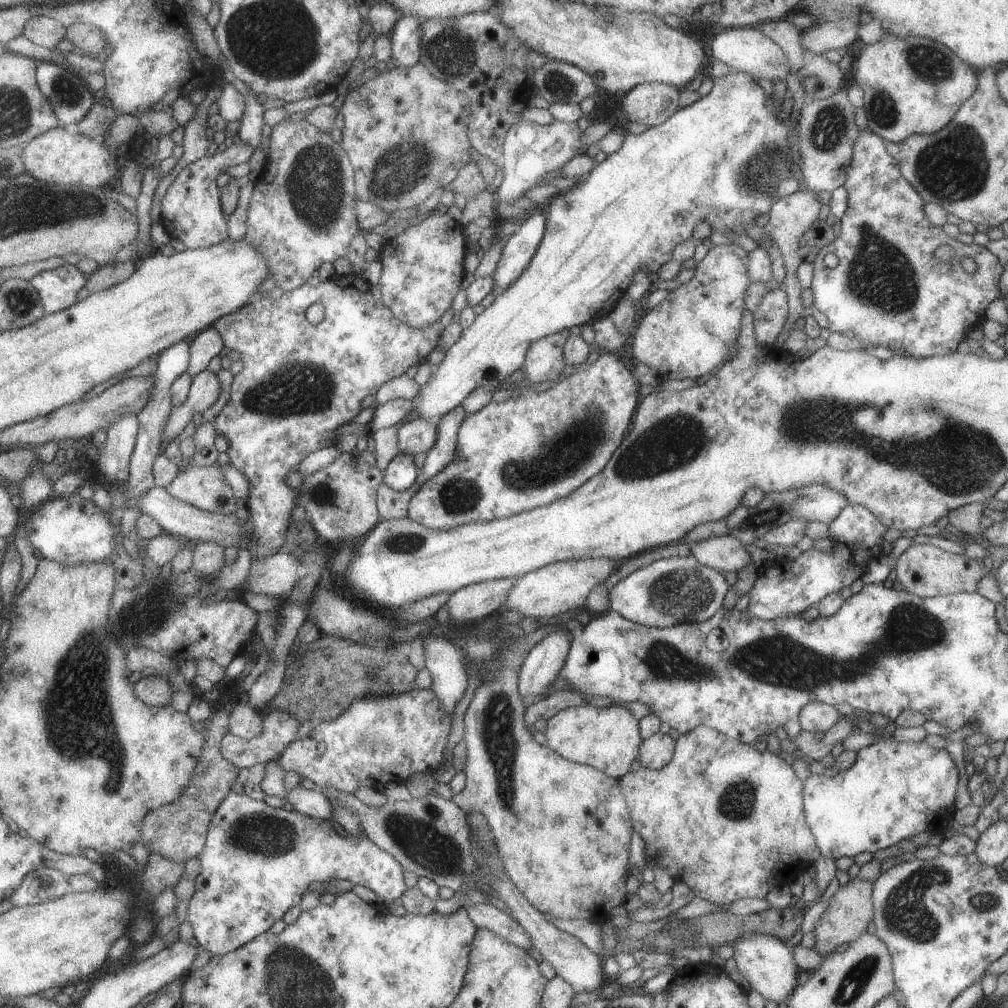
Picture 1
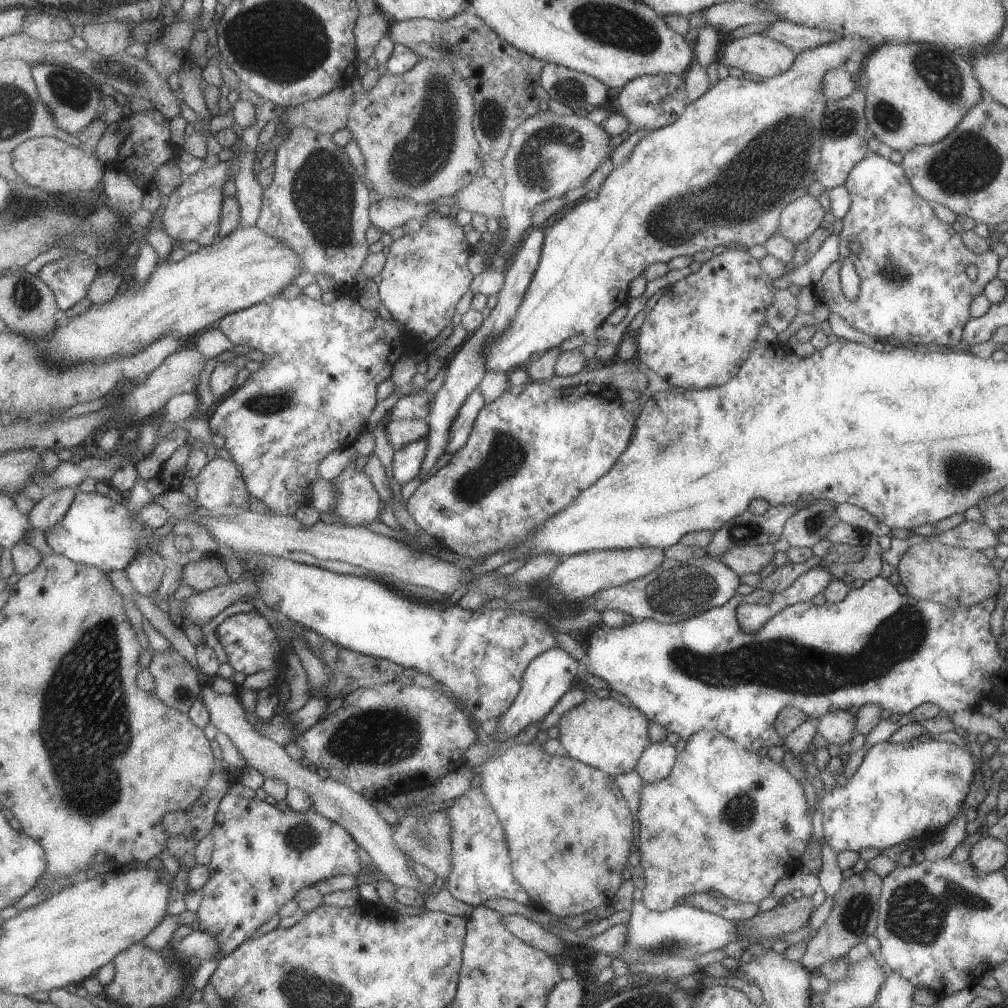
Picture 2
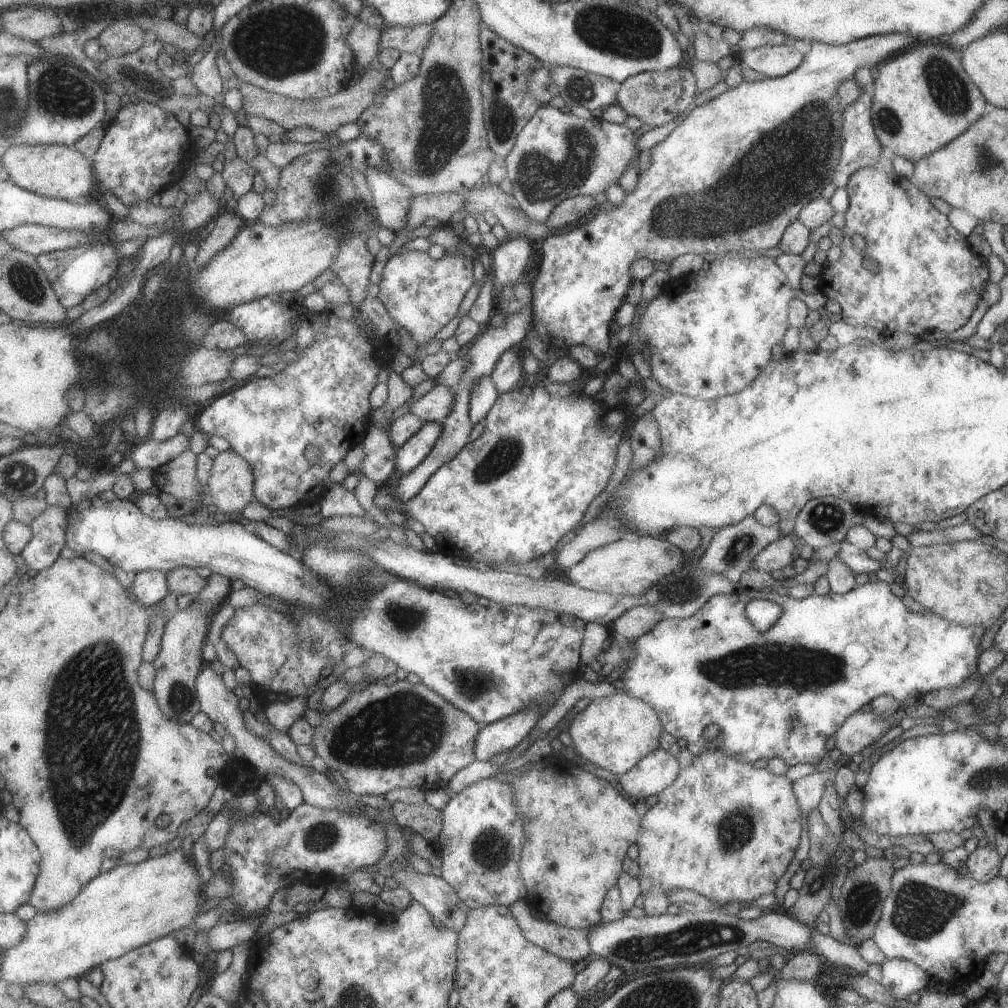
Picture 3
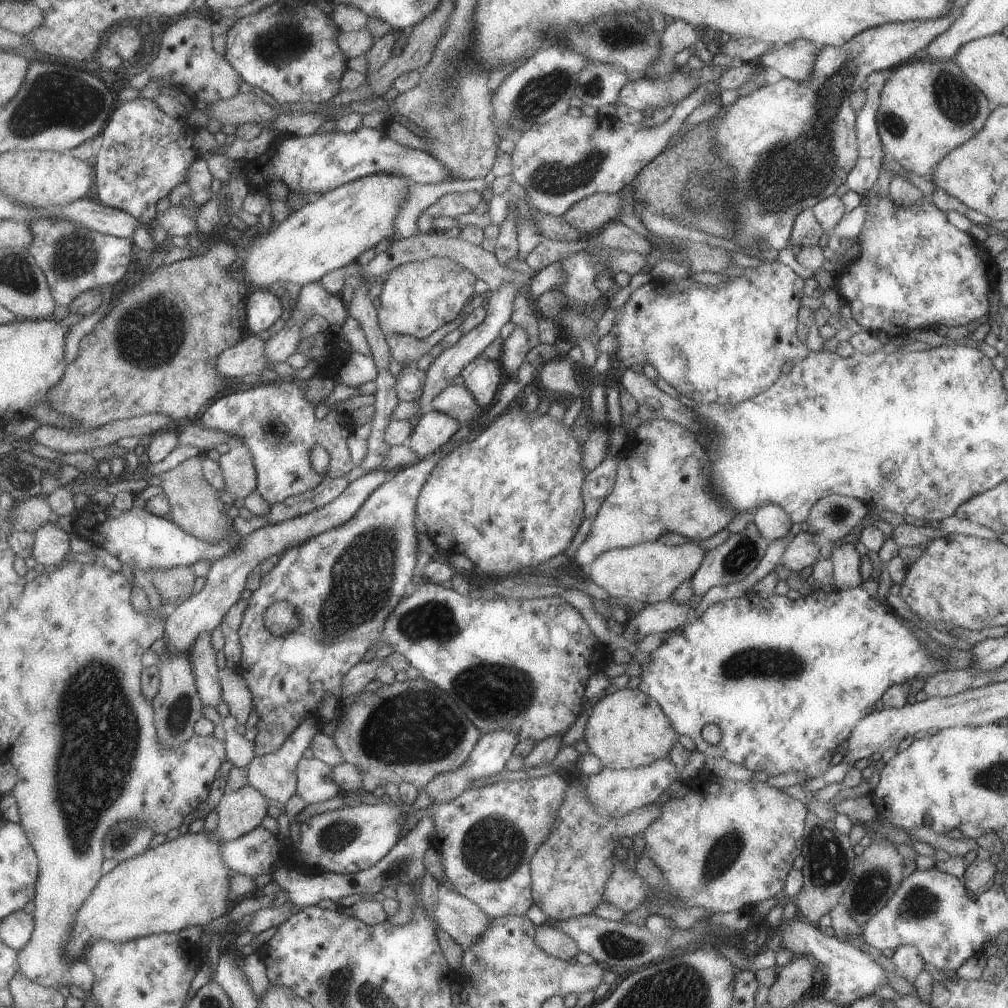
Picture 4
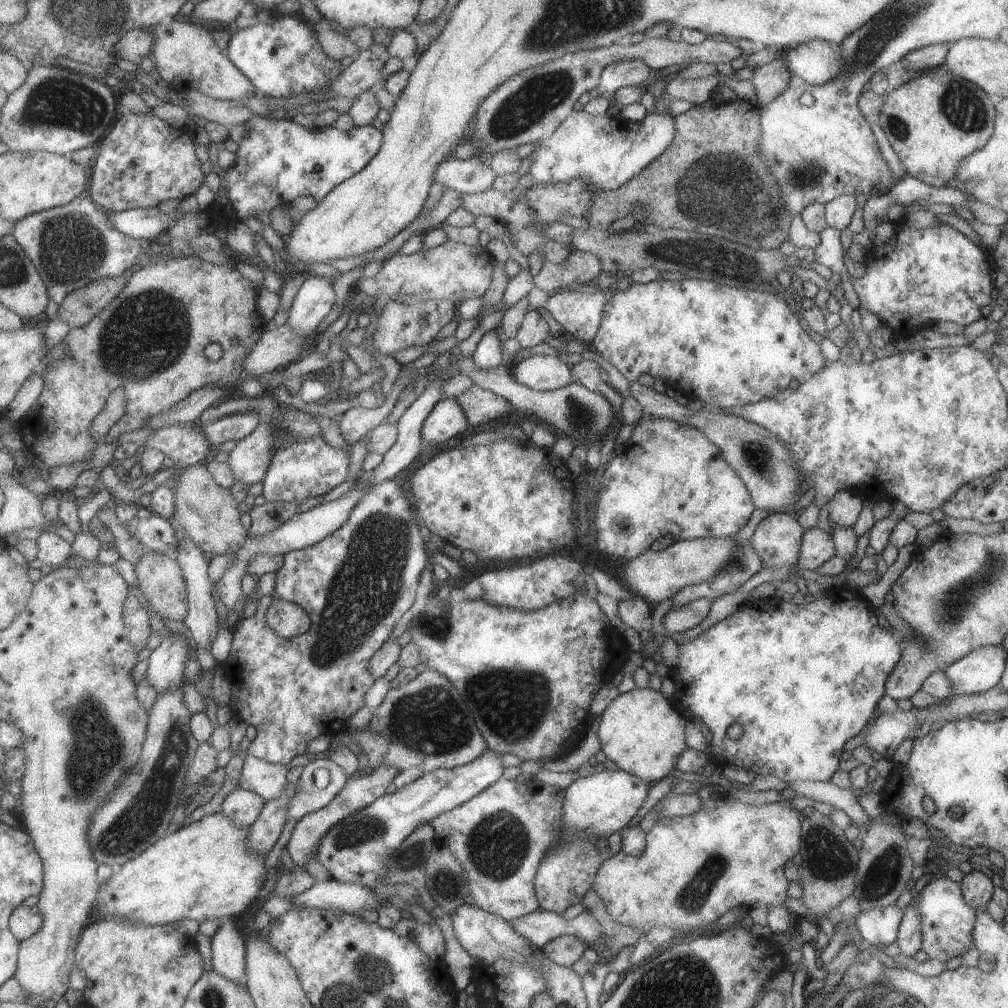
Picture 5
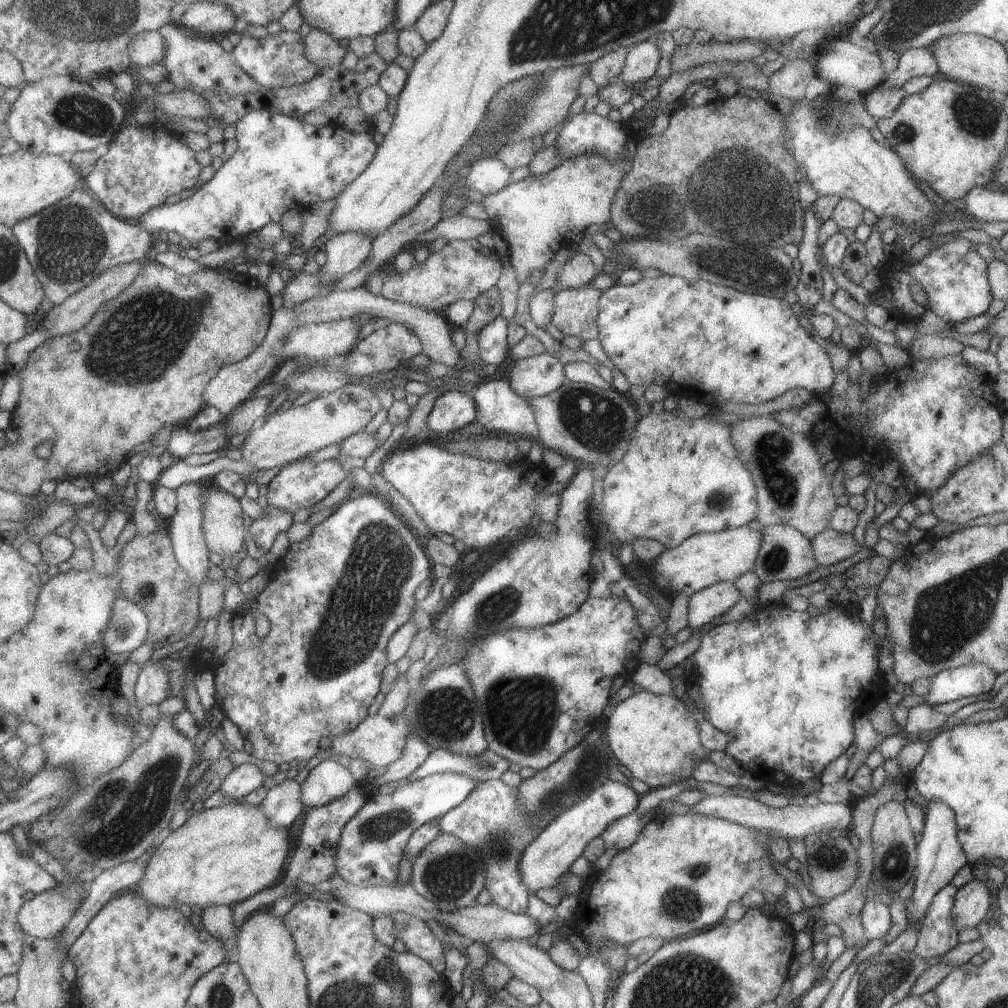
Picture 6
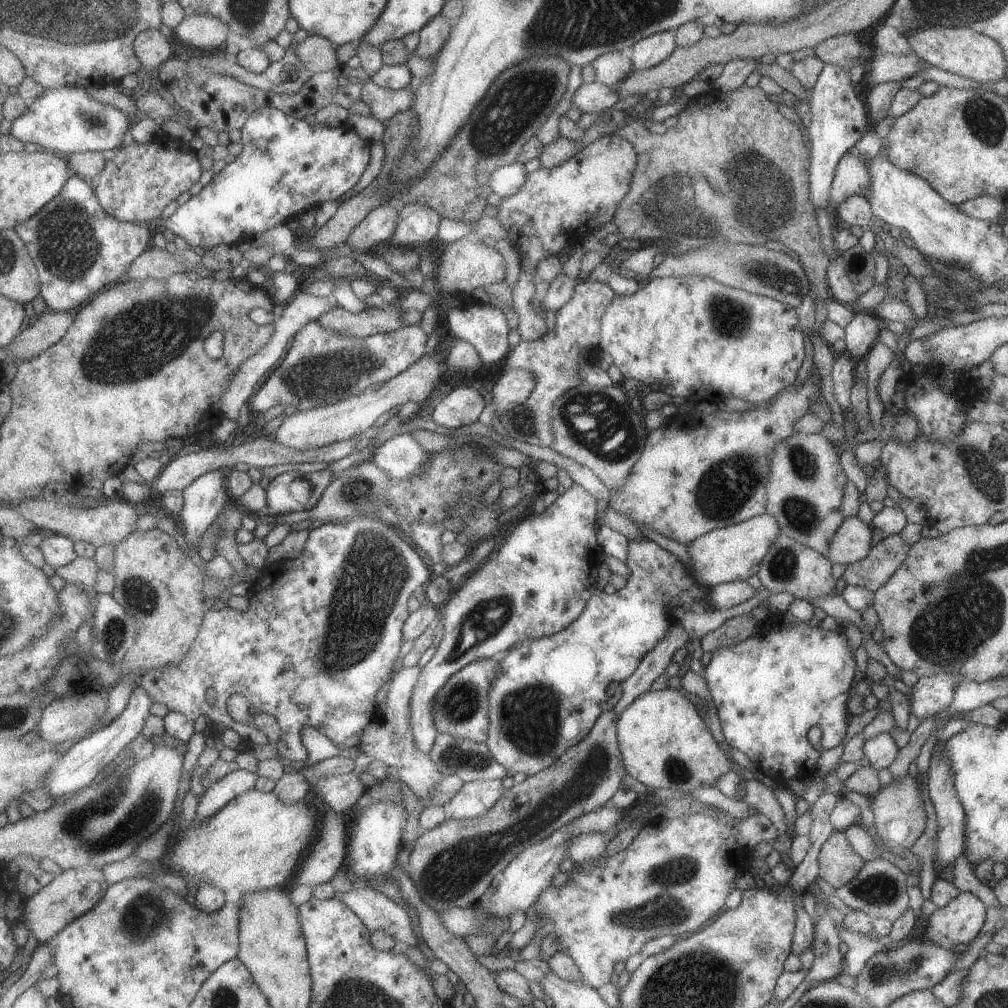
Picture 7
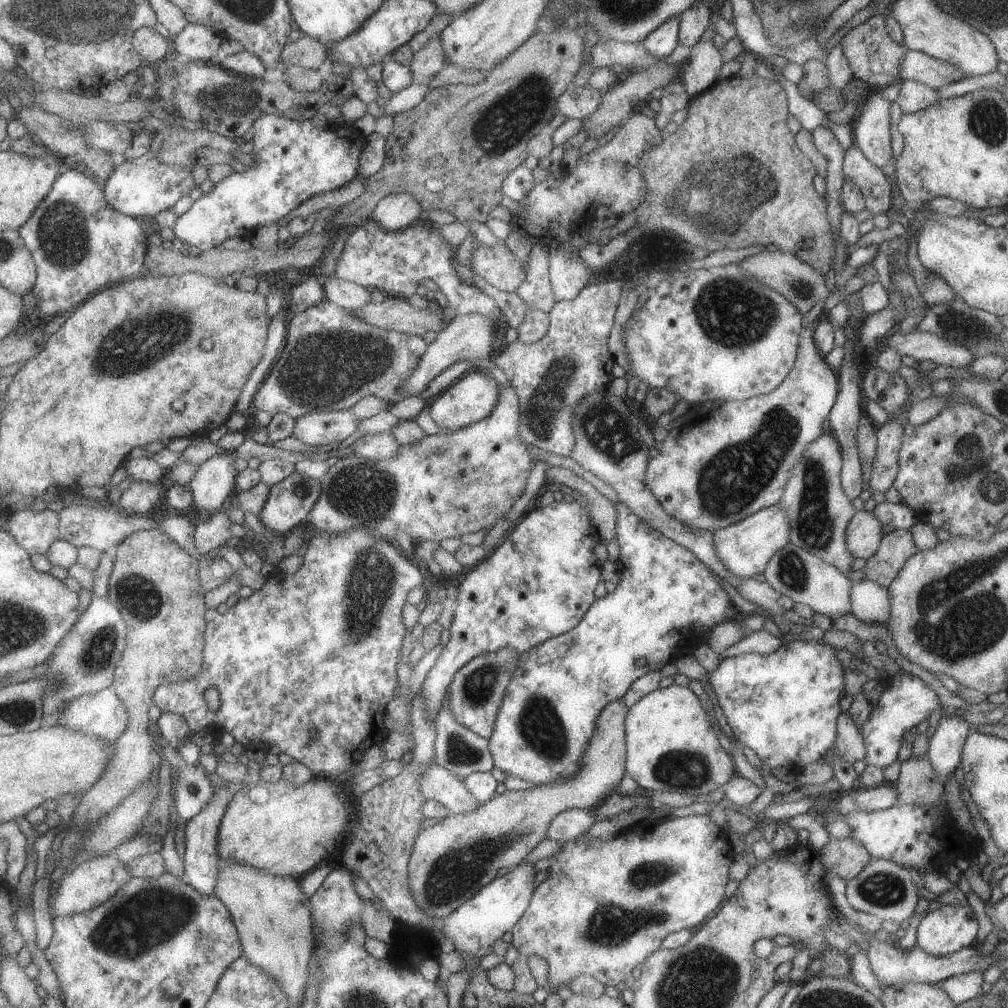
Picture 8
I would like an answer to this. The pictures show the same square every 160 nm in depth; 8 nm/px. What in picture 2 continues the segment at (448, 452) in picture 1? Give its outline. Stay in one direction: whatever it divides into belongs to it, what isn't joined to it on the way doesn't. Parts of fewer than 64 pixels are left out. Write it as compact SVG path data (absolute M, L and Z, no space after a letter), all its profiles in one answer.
M474 390L469 396L464 406L460 408L460 415L452 426L452 440L448 452L455 454L460 448L463 448L471 433L473 432L473 423L478 415L479 409L485 404L481 391Z

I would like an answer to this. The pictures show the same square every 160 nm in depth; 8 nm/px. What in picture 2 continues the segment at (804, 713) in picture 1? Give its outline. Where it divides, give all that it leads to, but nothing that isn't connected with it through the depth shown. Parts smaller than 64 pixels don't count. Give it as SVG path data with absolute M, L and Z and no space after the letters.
M846 710L827 712L819 716L816 728L828 744L837 744L839 747L845 742L850 742L857 734L855 717Z

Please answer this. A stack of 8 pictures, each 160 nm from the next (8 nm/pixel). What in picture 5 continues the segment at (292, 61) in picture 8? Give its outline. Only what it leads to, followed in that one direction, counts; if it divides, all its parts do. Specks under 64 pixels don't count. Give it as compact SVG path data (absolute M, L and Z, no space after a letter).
M325 17L312 25L327 56L336 61L343 60L345 56L358 56L361 52L360 46L355 44L349 36L342 36L328 25L329 21Z

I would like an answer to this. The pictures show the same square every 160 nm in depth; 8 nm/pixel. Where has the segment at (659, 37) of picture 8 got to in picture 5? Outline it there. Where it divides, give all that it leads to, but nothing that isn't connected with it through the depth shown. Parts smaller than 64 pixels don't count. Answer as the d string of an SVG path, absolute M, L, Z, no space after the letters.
M623 59L605 66L600 80L595 84L595 96L611 100L612 94L619 87L644 86L651 78L653 71L639 59Z

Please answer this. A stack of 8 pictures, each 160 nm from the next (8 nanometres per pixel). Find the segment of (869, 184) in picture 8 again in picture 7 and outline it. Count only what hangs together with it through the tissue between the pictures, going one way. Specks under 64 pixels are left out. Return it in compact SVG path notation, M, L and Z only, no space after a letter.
M847 151L841 156L831 182L828 204L835 209L847 196L863 195L869 192L869 172L867 164L857 156Z

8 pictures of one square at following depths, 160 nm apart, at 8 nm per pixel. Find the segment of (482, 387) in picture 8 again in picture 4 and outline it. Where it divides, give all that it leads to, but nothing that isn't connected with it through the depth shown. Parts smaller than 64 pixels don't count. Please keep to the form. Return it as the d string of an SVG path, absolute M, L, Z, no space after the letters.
M429 411L421 416L408 445L418 456L433 456L443 444L449 442L457 432L463 431L460 420L449 413Z

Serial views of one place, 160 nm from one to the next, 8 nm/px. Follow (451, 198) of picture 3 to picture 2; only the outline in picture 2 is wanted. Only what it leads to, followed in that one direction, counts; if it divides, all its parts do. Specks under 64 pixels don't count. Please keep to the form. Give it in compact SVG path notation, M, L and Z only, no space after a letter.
M385 197L381 202L372 201L370 217L372 224L381 227L385 233L393 228L407 224L409 220L427 219L432 213L437 211L434 203L419 204L411 199L396 199Z

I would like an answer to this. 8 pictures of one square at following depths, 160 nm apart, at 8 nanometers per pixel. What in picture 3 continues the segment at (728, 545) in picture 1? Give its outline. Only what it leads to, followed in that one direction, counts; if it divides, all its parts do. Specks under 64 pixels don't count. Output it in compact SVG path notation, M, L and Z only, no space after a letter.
M780 536L757 554L751 563L751 567L755 570L770 573L772 570L783 568L783 566L792 566L793 560L797 557L799 557L799 554L791 539Z

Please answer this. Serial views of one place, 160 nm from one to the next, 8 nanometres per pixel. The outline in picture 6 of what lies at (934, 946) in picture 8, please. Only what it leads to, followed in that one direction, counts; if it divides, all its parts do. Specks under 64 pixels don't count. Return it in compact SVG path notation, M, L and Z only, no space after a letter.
M975 878L967 881L954 893L951 916L956 932L962 928L975 928L981 921L985 920L987 910L989 910L989 892L986 884Z

